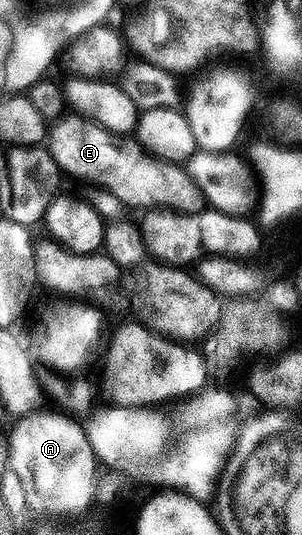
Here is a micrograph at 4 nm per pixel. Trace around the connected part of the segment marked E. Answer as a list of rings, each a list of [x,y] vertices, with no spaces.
[[[78,115],[64,116],[50,126],[45,145],[51,148],[51,157],[63,173],[88,181],[116,197],[123,205],[132,205],[140,211],[166,210],[180,214],[202,213],[205,198],[195,182],[182,168],[167,164],[152,156],[137,140],[119,136]]]

